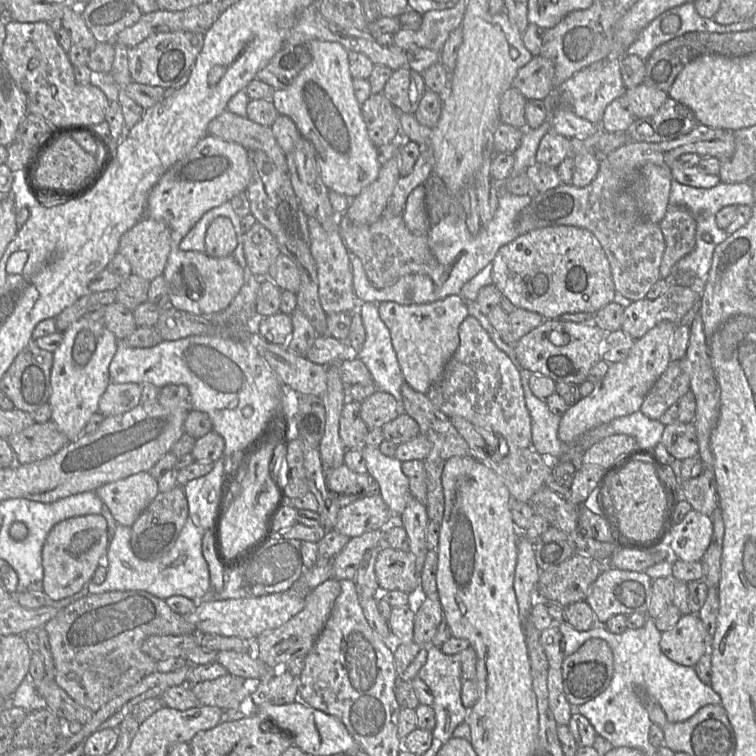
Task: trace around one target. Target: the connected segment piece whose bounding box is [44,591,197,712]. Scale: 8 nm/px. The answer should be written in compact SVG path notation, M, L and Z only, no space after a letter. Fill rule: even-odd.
M111 591L88 594L59 610L55 617L44 625L55 668L55 682L78 704L93 712L112 698L136 685L146 676L156 671L153 658L145 654L142 643L153 635L185 635L197 633L193 624L174 612L165 602L146 591Z

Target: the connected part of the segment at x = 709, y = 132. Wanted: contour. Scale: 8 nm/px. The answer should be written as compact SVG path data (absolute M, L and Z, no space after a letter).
M699 124L688 134L669 141L628 141L607 156L599 158L598 173L589 185L579 188L572 184L561 183L545 192L534 193L531 202L517 218L516 230L519 235L522 235L534 229L555 225L573 225L585 228L598 239L607 256L616 292L632 302L644 299L651 286L661 278L660 265L665 251L665 240L660 225L651 222L644 216L644 197L643 201L637 201L632 194L632 186L641 178L642 167L649 163L670 167L684 153L696 153L701 157L715 157L719 161L728 160L734 155L736 149L733 131Z

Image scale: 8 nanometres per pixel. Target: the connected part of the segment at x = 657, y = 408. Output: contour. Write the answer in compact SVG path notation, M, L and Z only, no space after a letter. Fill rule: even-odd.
M686 359L670 361L667 369L646 395L640 411L659 420L665 411L690 390L691 364Z

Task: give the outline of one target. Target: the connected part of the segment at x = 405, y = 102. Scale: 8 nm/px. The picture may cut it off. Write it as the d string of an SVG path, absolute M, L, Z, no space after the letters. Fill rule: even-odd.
M402 67L392 72L382 93L399 112L414 114L425 91L422 74Z

